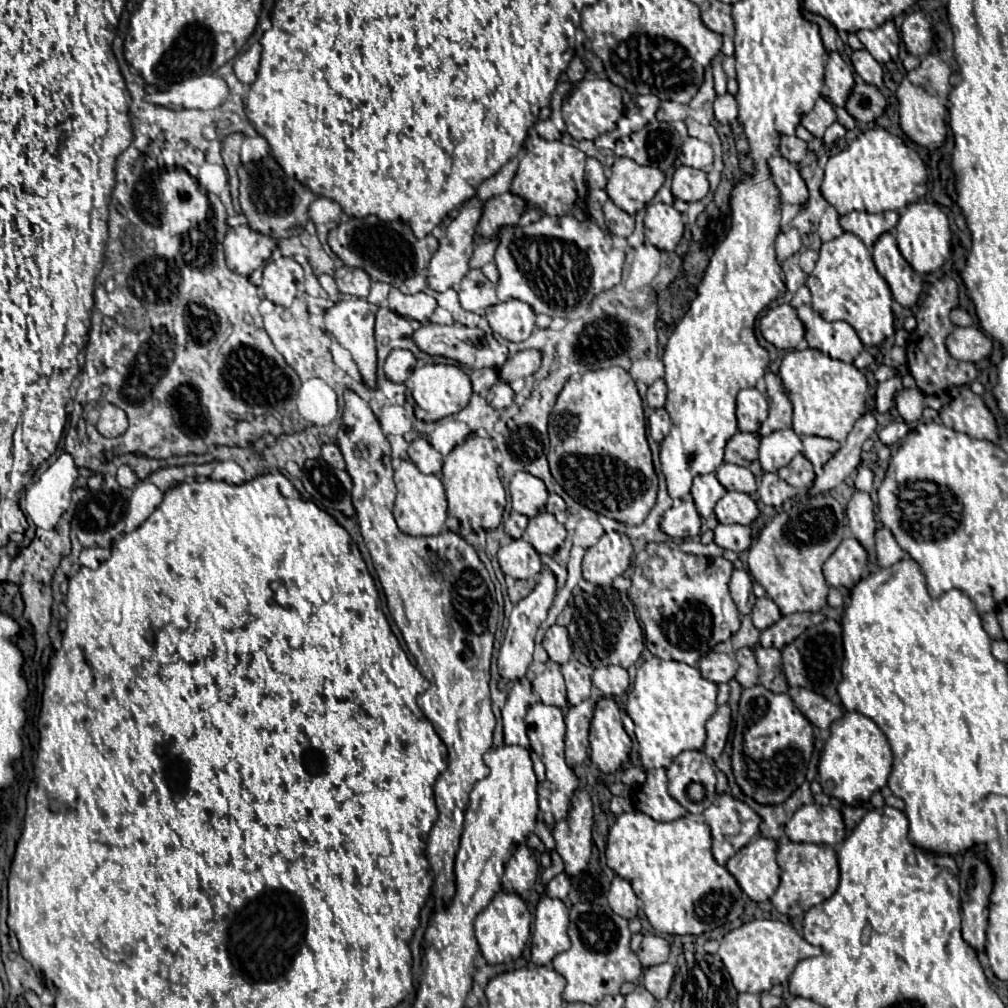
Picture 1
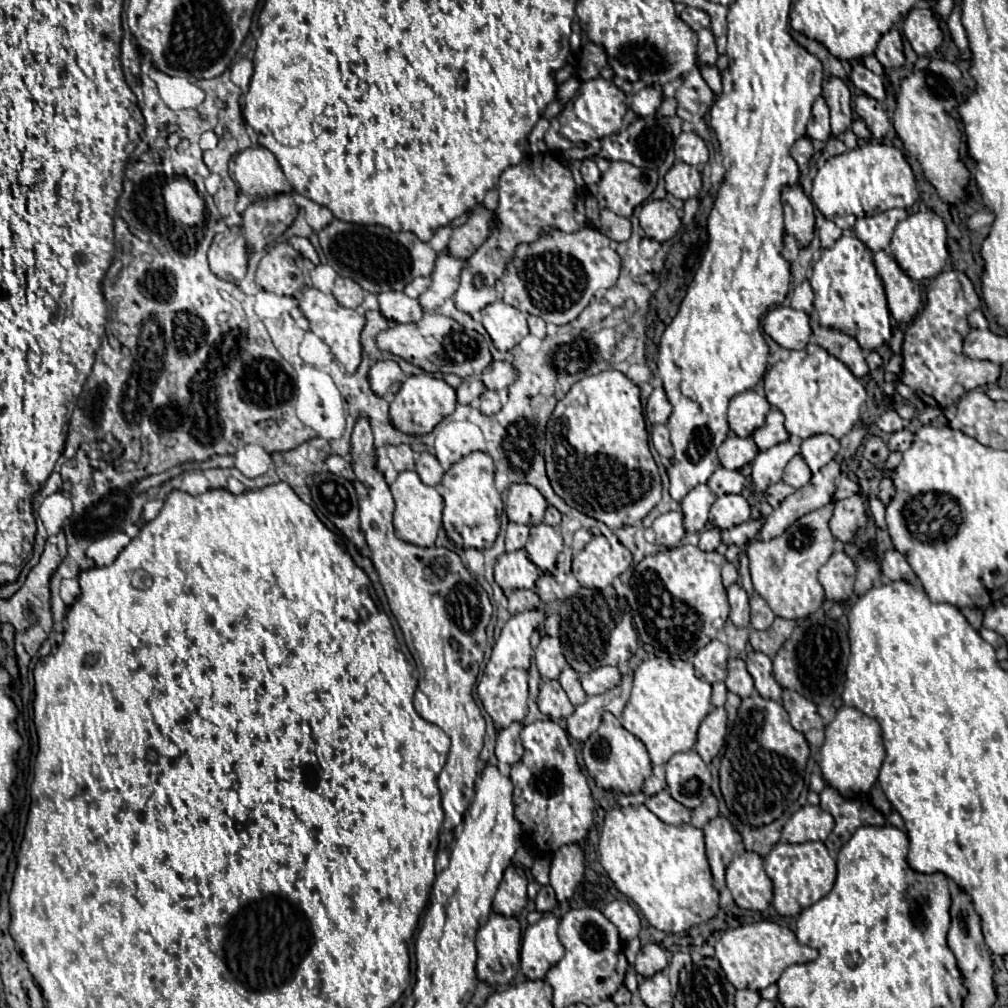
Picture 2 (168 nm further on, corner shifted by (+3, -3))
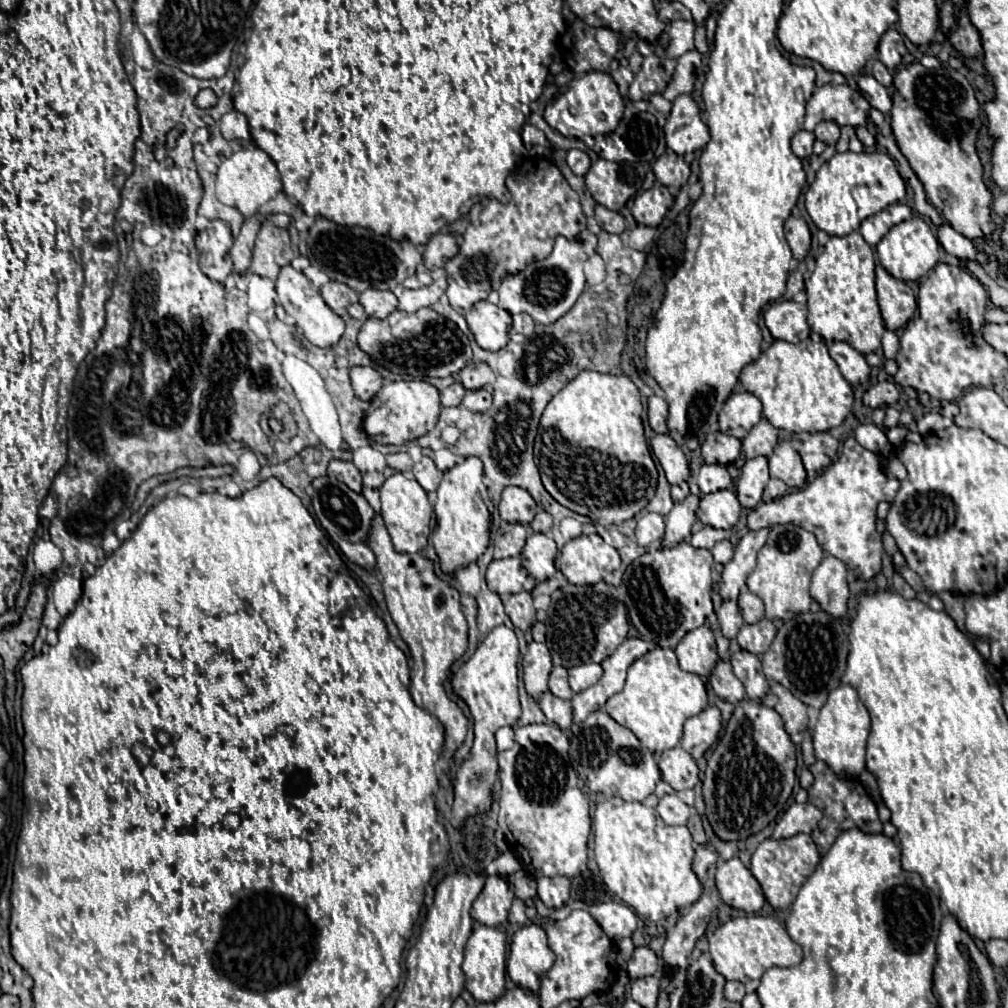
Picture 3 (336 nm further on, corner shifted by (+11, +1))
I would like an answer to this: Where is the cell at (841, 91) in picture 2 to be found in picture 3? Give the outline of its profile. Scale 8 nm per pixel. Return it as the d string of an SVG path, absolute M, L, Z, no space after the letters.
M822 121L816 125L814 135L826 145L836 145L836 141L840 139L840 127L834 121Z

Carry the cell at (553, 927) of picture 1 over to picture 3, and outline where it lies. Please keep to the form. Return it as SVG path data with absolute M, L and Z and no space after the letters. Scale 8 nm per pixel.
M526 925L514 933L510 943L508 977L514 985L538 995L540 979L554 965L554 953L548 947L548 937L542 927Z

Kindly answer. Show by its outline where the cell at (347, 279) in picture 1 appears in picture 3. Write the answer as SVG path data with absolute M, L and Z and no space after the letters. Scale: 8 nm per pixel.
M328 281L326 285L322 285L320 293L322 293L322 299L326 301L326 305L336 313L342 313L348 305L358 301L358 293L338 281Z

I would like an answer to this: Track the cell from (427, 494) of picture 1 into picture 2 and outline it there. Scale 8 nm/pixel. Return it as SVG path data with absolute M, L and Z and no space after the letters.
M416 471L398 473L398 479L390 485L390 491L396 501L396 511L394 511L396 535L412 545L420 545L420 547L434 545L436 535L442 527L442 509L444 509L442 495L434 487L422 483Z

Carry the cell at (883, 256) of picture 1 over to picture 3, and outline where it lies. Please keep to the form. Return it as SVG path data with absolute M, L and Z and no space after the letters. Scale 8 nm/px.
M876 265L876 291L886 329L898 331L910 321L917 309L913 290L904 281L898 281L886 273L882 265Z

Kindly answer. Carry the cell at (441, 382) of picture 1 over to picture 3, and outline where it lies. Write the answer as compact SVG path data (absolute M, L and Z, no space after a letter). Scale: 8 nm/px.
M390 381L384 383L382 389L370 401L362 427L370 443L402 445L406 441L414 441L426 435L428 431L432 431L438 421L440 409L442 409L440 393L434 385L426 381Z

